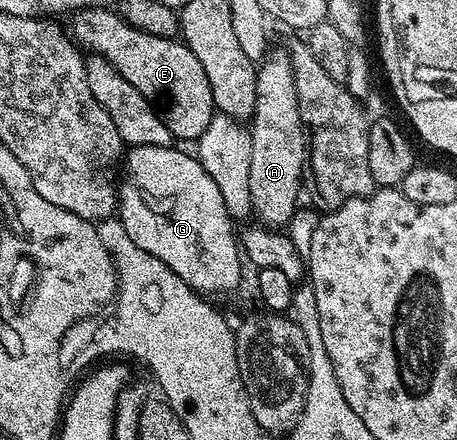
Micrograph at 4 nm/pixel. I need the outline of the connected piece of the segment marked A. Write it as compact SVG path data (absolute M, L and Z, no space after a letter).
M269 55L256 74L256 109L250 118L250 198L261 225L280 230L292 220L300 179L306 176L306 129L300 117L292 62L287 55Z

